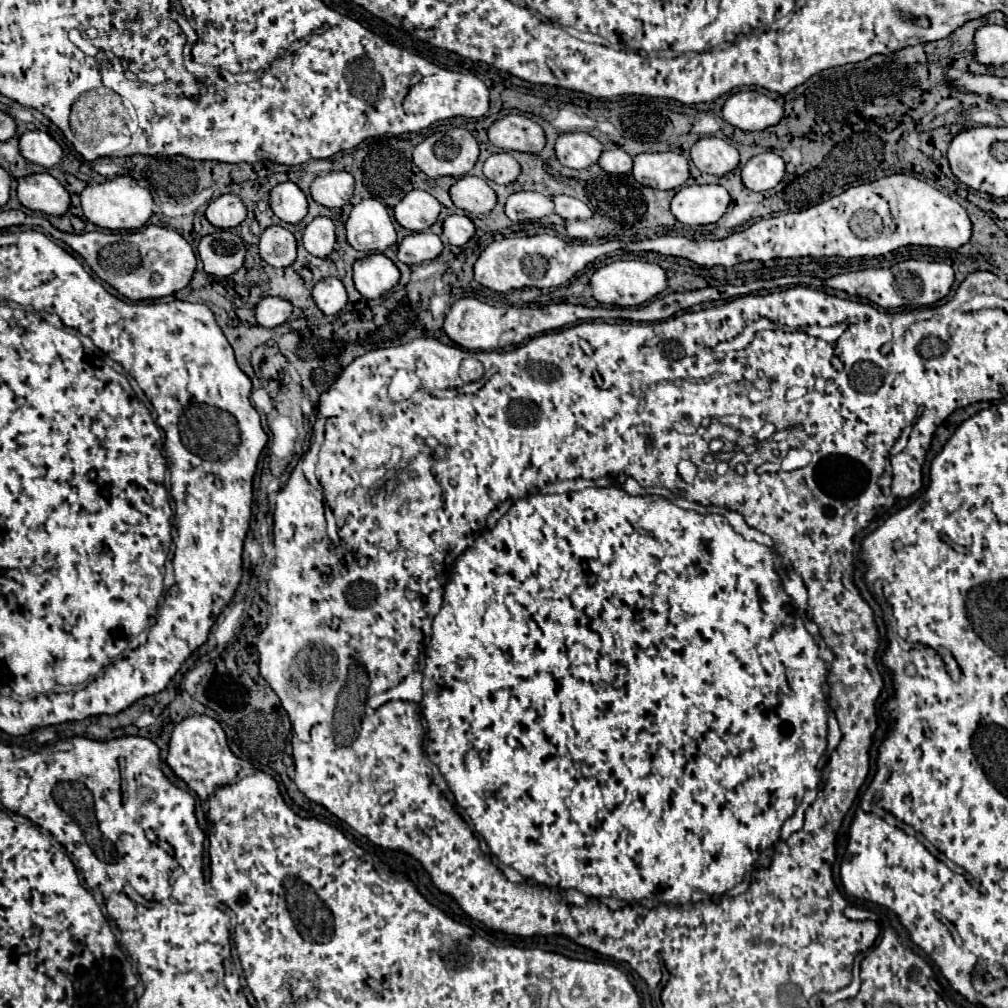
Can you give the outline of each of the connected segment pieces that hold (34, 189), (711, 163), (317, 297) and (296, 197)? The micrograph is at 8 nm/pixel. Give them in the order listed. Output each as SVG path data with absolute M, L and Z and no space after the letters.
M48 172L20 178L16 192L18 192L20 204L34 212L62 216L70 206L70 194Z
M708 136L708 138L700 138L690 152L692 162L708 174L716 174L716 176L724 176L728 172L732 172L738 162L738 150L734 146L730 146L726 140L716 138L716 136Z
M322 278L312 288L312 298L316 306L326 314L334 316L346 306L346 290L338 278Z
M284 182L284 184L274 186L272 192L270 192L270 200L268 202L270 202L272 212L282 222L298 224L308 212L306 196L302 194L302 190L294 182Z

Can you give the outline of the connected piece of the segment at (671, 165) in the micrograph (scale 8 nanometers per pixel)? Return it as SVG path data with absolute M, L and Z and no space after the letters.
M676 152L638 154L634 156L632 176L650 188L680 188L688 180L688 160Z

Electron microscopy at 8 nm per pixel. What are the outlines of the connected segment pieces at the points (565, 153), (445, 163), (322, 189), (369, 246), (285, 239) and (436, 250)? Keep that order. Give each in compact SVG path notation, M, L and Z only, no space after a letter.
M564 132L556 138L554 144L558 162L576 170L596 164L602 150L602 144L586 132Z
M450 128L428 136L414 148L414 164L430 178L464 176L478 160L478 142L464 128Z
M348 172L320 174L310 184L310 196L316 204L326 208L342 208L354 194L354 178Z
M362 200L352 206L346 222L348 244L360 252L382 252L396 242L396 230L388 210L378 200Z
M268 226L260 234L258 250L270 266L284 268L296 260L296 238L282 226Z
M430 232L410 234L398 244L398 260L408 266L420 264L424 260L436 258L442 252L442 248L444 244L436 234L430 234Z

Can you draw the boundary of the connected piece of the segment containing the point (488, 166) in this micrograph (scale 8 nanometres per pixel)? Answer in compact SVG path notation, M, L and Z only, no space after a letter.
M508 152L492 154L484 162L484 176L496 184L510 184L518 178L520 166Z

